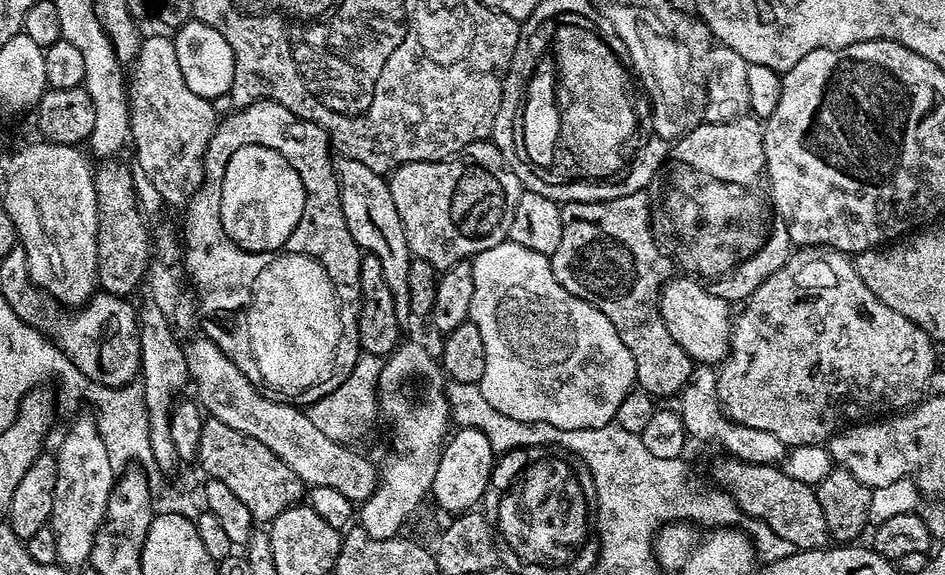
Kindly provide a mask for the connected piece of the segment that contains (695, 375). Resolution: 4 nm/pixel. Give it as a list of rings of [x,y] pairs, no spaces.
[[[697,363],[692,369],[688,385],[678,394],[678,411],[689,437],[695,440],[713,440],[725,448],[729,457],[744,460],[747,464],[776,464],[783,461],[786,445],[766,430],[754,430],[754,426],[742,426],[731,420],[716,398],[716,372],[707,364]]]

